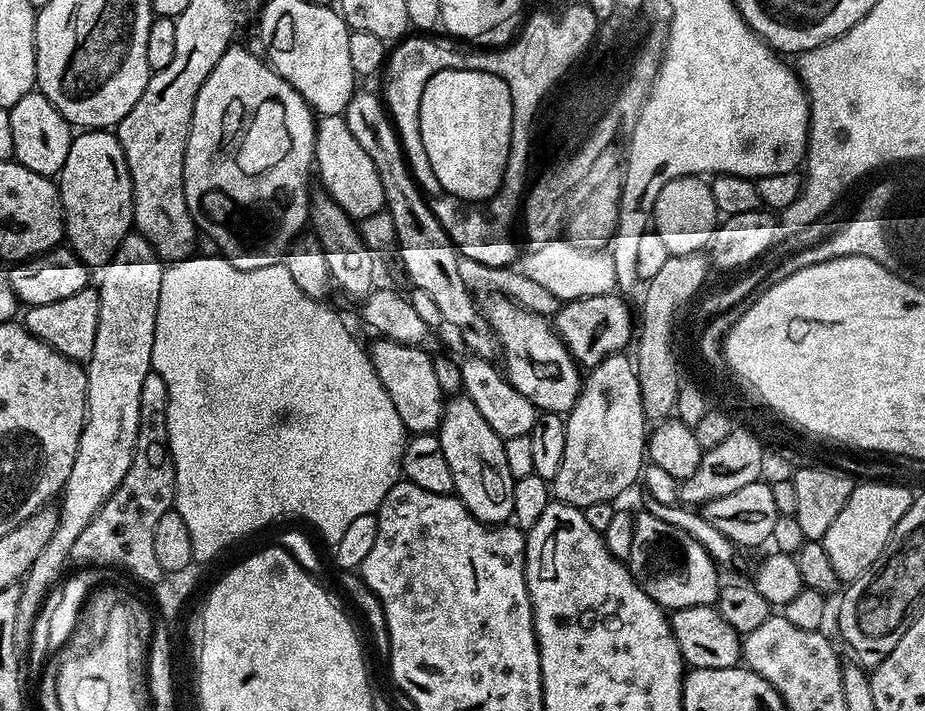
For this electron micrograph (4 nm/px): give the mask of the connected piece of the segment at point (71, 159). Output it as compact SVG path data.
M84 130L73 135L72 145L66 154L66 162L58 174L60 204L64 208L64 235L67 247L74 255L87 264L89 269L99 270L114 258L122 238L133 231L132 219L132 179L126 166L126 154L120 140L112 130Z

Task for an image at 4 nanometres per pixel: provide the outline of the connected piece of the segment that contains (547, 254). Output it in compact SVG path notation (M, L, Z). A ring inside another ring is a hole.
M557 238L533 247L526 256L521 255L518 260L519 272L538 282L545 290L556 295L561 302L578 299L594 298L595 295L610 295L617 291L616 275L611 251L595 252L592 248L575 248L571 239Z

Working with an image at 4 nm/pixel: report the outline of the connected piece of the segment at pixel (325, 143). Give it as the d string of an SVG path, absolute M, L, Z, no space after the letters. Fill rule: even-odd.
M328 115L317 119L313 161L325 195L342 206L349 217L362 222L366 217L383 211L385 194L377 167L366 150L355 141L343 115Z

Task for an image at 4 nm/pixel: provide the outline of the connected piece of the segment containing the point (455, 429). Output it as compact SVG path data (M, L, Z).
M457 394L453 400L451 397L444 405L438 435L450 474L454 474L455 495L468 507L470 514L489 526L511 521L517 481L510 474L510 466L506 466L505 440L490 430L490 422L482 418L478 406L466 395Z

